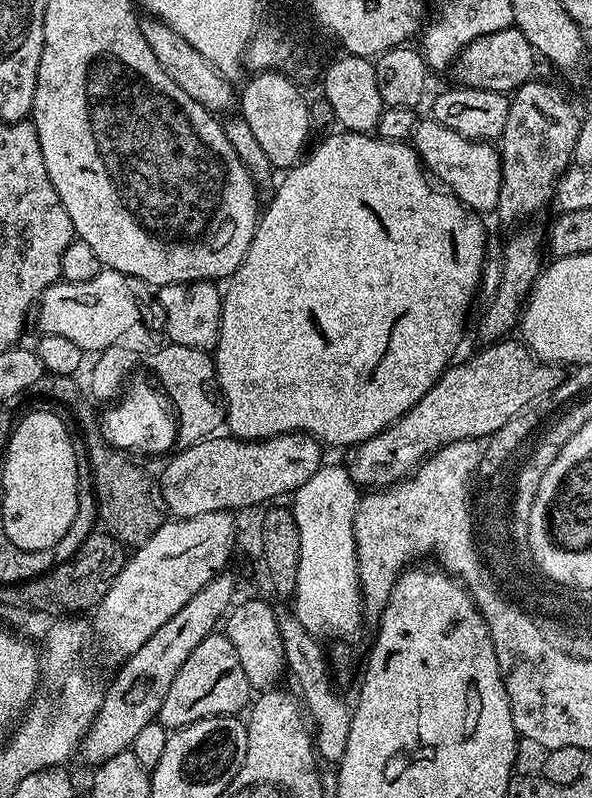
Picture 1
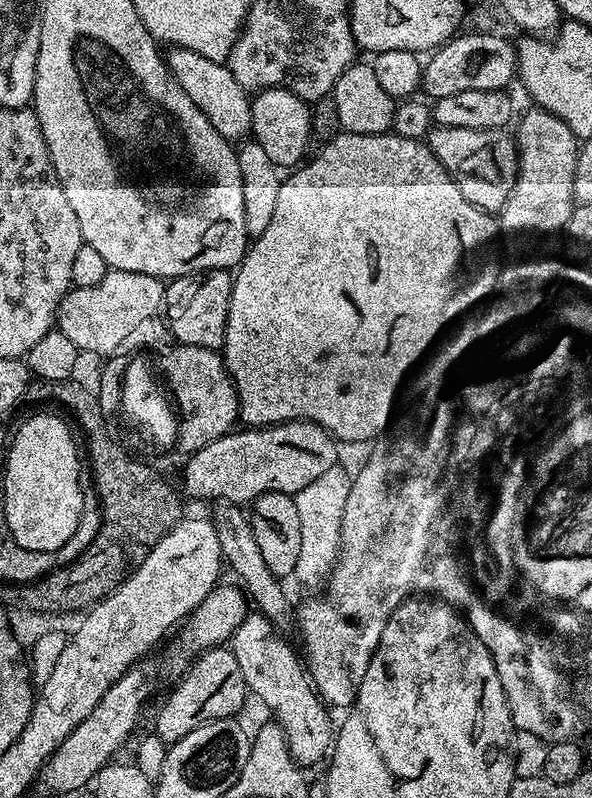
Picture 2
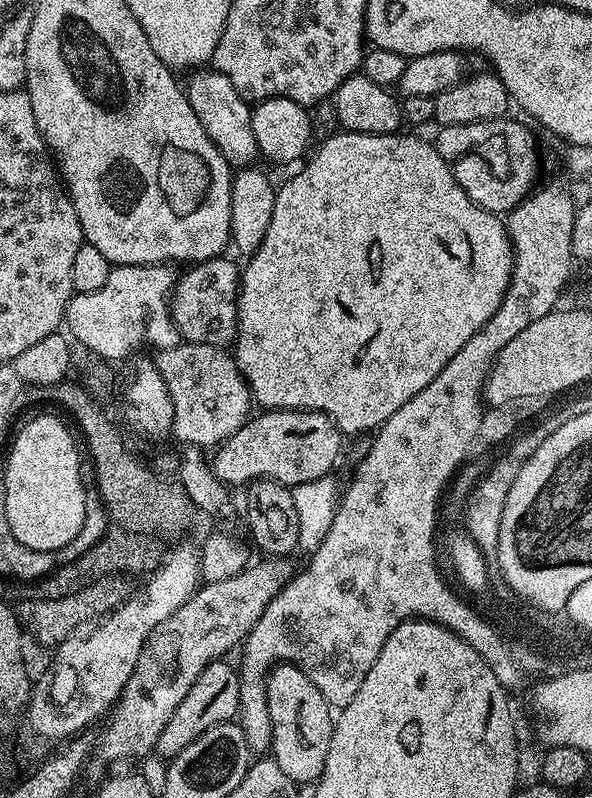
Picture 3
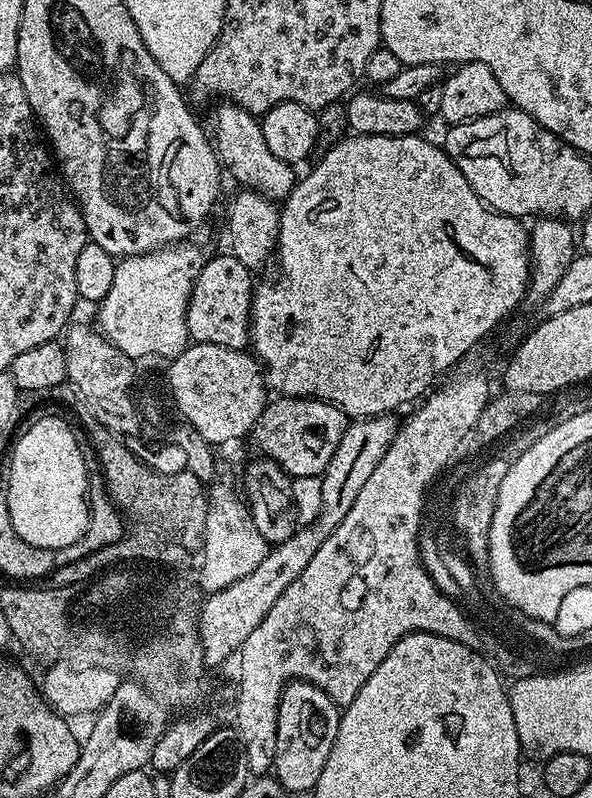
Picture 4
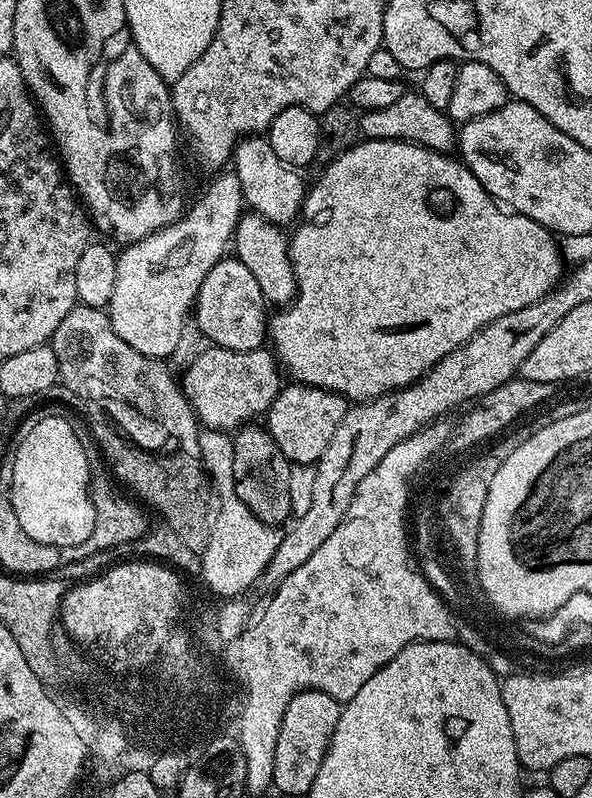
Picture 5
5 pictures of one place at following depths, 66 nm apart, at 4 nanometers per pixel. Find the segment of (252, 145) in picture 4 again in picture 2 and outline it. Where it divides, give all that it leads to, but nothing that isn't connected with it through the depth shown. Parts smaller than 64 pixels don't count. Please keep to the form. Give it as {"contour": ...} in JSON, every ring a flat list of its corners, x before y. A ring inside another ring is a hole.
{"contour":[[169,47,166,52,166,63,168,69,172,71,172,76,186,90,190,102,198,106,202,114,226,138,229,142,240,142,252,131,252,101,249,93,245,92,242,86,238,86,238,78,229,70,227,63,202,58,194,50,185,48]]}

